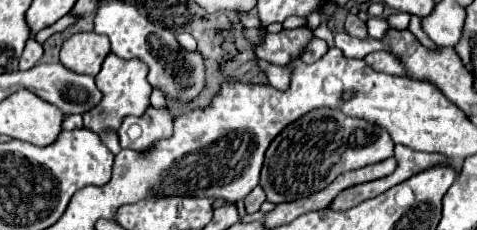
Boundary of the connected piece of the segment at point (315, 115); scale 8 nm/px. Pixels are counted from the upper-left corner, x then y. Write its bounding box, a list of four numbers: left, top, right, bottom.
[261,109,395,203]

